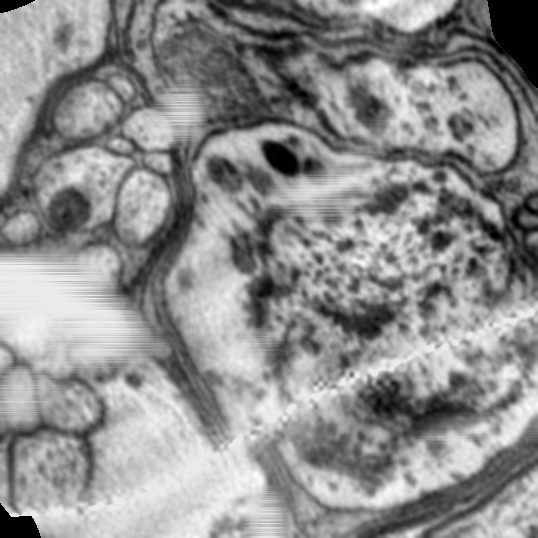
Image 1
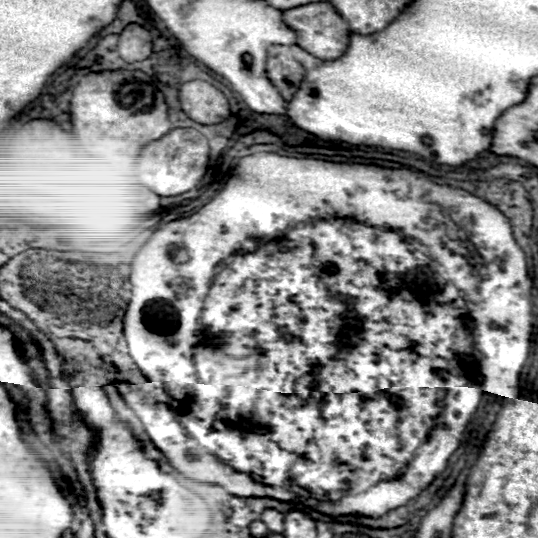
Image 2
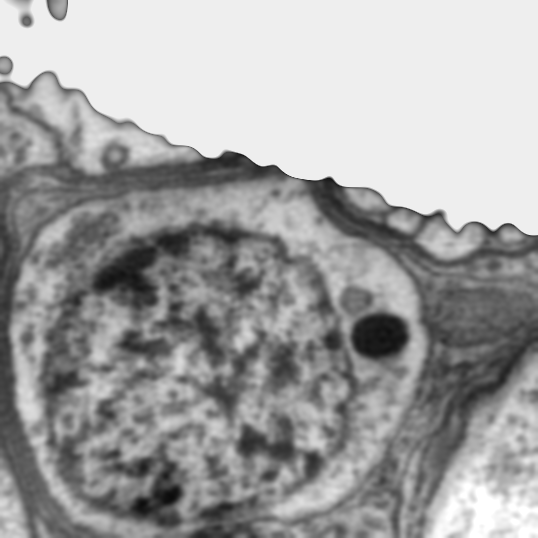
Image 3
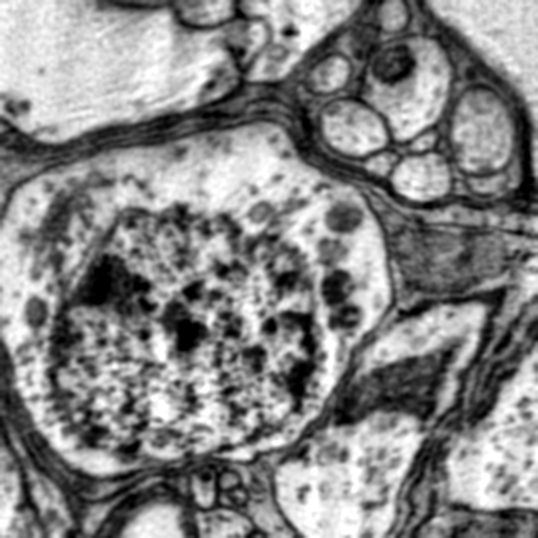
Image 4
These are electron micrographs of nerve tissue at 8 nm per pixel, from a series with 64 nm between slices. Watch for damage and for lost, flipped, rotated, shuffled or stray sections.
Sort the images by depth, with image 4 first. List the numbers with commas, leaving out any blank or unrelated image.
4, 1, 2, 3

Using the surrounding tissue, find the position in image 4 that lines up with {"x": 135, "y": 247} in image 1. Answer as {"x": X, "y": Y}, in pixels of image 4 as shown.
{"x": 322, "y": 111}

